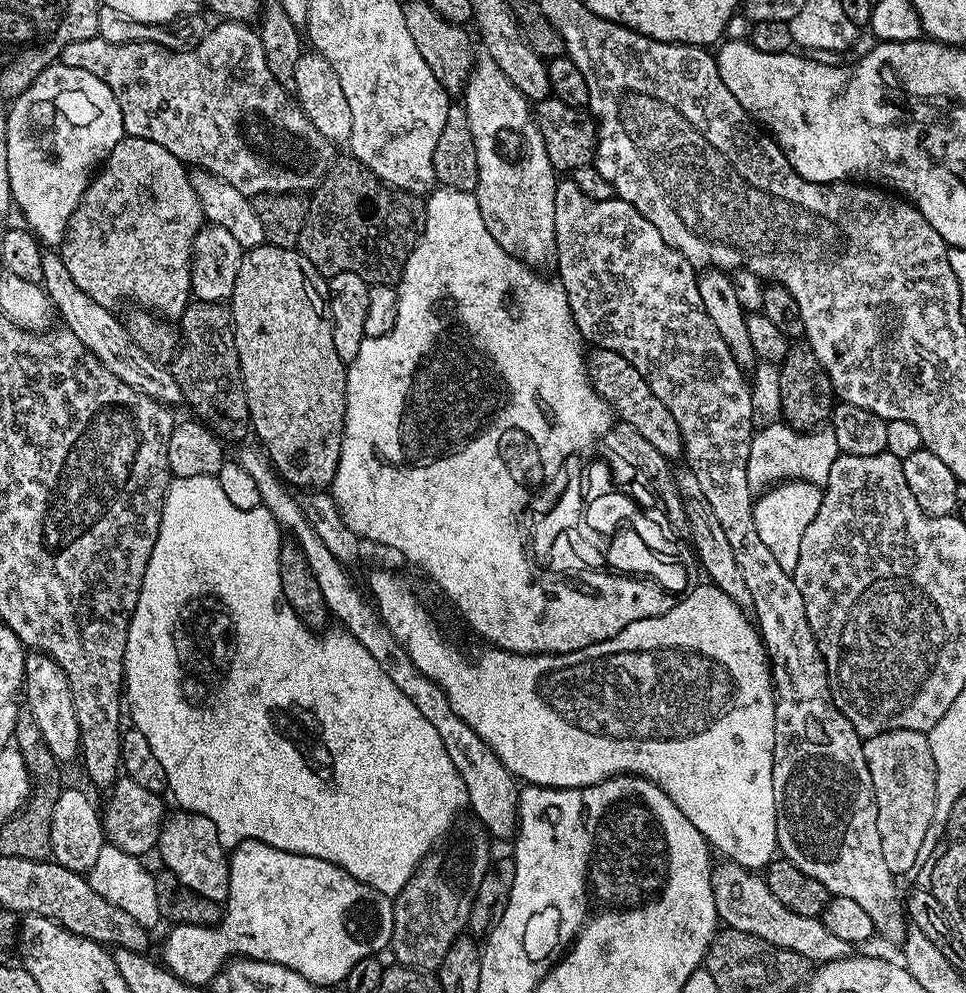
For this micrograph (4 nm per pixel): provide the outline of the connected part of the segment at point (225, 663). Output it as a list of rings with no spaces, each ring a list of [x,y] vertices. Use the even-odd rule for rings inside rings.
[[[178,476],[168,485],[162,522],[158,526],[158,542],[154,542],[154,550],[142,578],[124,651],[126,700],[132,703],[131,723],[146,734],[146,742],[150,742],[154,758],[158,758],[162,770],[166,770],[168,792],[180,803],[177,805],[182,806],[183,811],[197,812],[210,818],[214,826],[232,824],[232,836],[222,842],[226,850],[235,848],[243,840],[256,840],[256,832],[268,832],[268,844],[275,848],[337,864],[362,883],[394,898],[421,860],[453,827],[456,811],[465,807],[466,793],[460,771],[450,760],[442,738],[438,738],[438,730],[426,722],[422,710],[418,710],[411,696],[389,678],[388,671],[378,663],[367,643],[357,640],[347,630],[341,631],[340,637],[319,640],[315,636],[317,633],[306,627],[299,613],[288,616],[288,608],[284,608],[284,616],[272,616],[272,604],[276,604],[276,600],[272,600],[272,584],[268,584],[264,552],[260,552],[260,532],[256,532],[256,528],[260,528],[260,516],[269,516],[268,510],[256,512],[256,516],[244,516],[244,528],[248,528],[244,536],[236,536],[236,528],[240,528],[237,524],[240,516],[236,510],[237,506],[226,498],[216,476]]]

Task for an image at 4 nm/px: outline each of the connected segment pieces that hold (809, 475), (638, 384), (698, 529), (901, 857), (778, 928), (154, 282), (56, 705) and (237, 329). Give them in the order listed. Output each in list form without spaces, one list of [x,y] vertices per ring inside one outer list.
[[[767,424],[761,427],[752,437],[750,458],[747,462],[747,480],[750,486],[750,492],[753,497],[760,497],[766,492],[777,487],[777,484],[785,482],[798,482],[818,485],[821,488],[829,480],[830,468],[833,462],[840,455],[836,442],[836,436],[830,430],[818,430],[814,433],[797,433],[792,429],[785,429],[784,438],[780,444],[776,444],[776,424]]]
[[[596,346],[591,351],[592,353],[589,356],[587,353],[586,356],[588,382],[592,385],[592,389],[604,399],[604,403],[608,405],[609,409],[615,415],[617,412],[624,419],[623,423],[627,427],[638,430],[638,434],[642,434],[642,438],[646,438],[646,442],[650,442],[654,446],[654,450],[658,450],[663,456],[674,458],[674,455],[678,456],[683,453],[684,443],[680,437],[677,423],[674,422],[674,416],[652,393],[646,378],[642,374],[638,374],[636,367],[630,362],[626,362],[626,358],[622,358],[622,354],[618,354],[614,350]]]
[[[681,466],[675,469],[674,479],[680,491],[682,506],[686,510],[687,528],[692,535],[692,549],[696,551],[696,559],[703,575],[712,581],[717,588],[738,602],[750,601],[750,590],[746,590],[746,582],[742,582],[742,570],[738,570],[738,561],[734,558],[734,550],[730,550],[730,542],[726,542],[726,534],[710,507],[706,502],[706,494],[702,494],[702,486],[691,468]]]
[[[889,728],[882,732],[873,732],[864,740],[864,757],[866,766],[870,770],[870,782],[874,782],[874,798],[878,806],[878,838],[882,838],[882,858],[886,860],[886,866],[894,874],[900,872],[911,873],[917,867],[916,859],[920,856],[920,851],[924,848],[924,843],[930,840],[932,831],[932,819],[936,813],[936,769],[934,768],[934,754],[930,754],[930,742],[923,732],[915,732],[906,728]]]
[[[735,862],[723,863],[711,869],[712,894],[716,915],[727,927],[742,930],[746,934],[754,934],[779,948],[790,949],[805,961],[814,961],[814,964],[828,963],[851,953],[852,946],[831,934],[821,919],[796,914],[778,901],[778,898],[774,898],[774,894],[770,894],[770,886],[766,880],[755,871]]]
[[[125,135],[123,140],[118,142],[118,146],[114,146],[114,150],[108,155],[108,159],[104,161],[102,167],[88,181],[88,189],[81,195],[80,201],[77,203],[72,216],[67,222],[66,231],[63,235],[62,243],[59,245],[58,253],[66,264],[66,269],[70,270],[70,275],[74,278],[74,282],[82,289],[82,291],[91,293],[95,284],[110,284],[116,286],[121,282],[129,284],[140,284],[147,286],[149,289],[156,288],[173,288],[176,292],[187,293],[190,288],[190,241],[199,231],[202,222],[202,209],[198,198],[194,194],[194,186],[190,186],[188,178],[189,171],[186,169],[185,163],[178,159],[174,154],[170,154],[170,150],[166,150],[166,146],[158,146],[158,142],[150,142],[146,138],[138,138],[137,136]]]
[[[32,650],[24,657],[24,679],[22,681],[22,692],[26,695],[26,702],[34,712],[34,719],[41,731],[41,738],[45,746],[53,754],[56,762],[62,760],[77,759],[81,751],[80,745],[80,723],[74,710],[74,698],[68,685],[68,679],[62,666],[41,650]]]
[[[265,242],[241,255],[230,307],[251,431],[268,446],[269,454],[276,459],[275,467],[288,475],[289,485],[302,484],[304,488],[331,485],[340,465],[348,370],[342,358],[338,358],[338,350],[334,350],[327,279],[296,248],[279,248]]]

